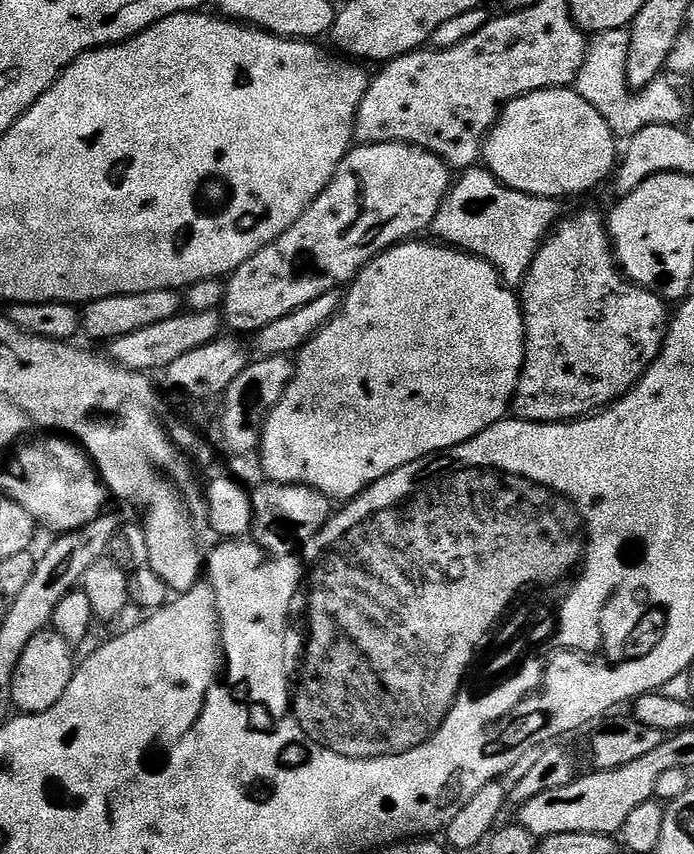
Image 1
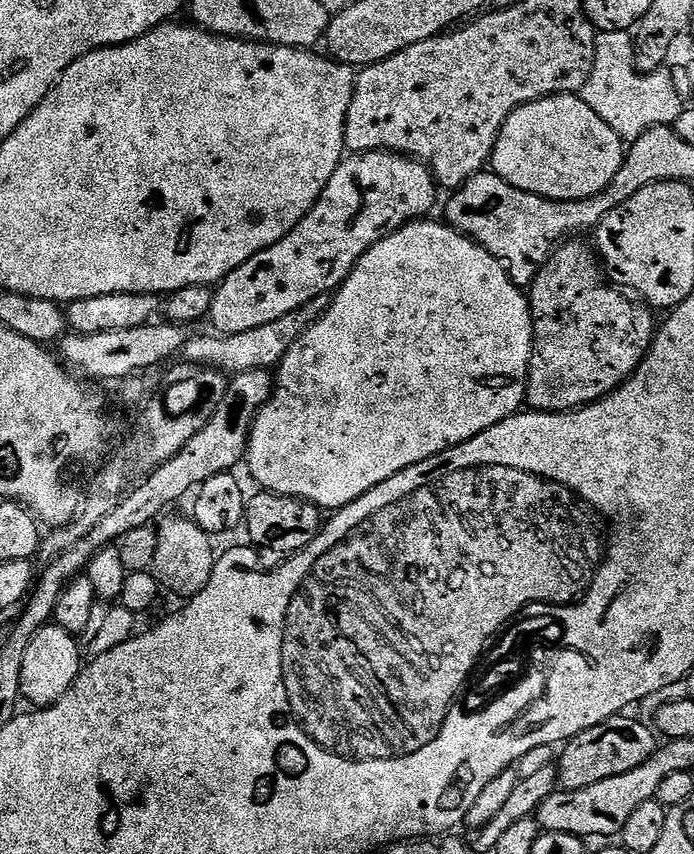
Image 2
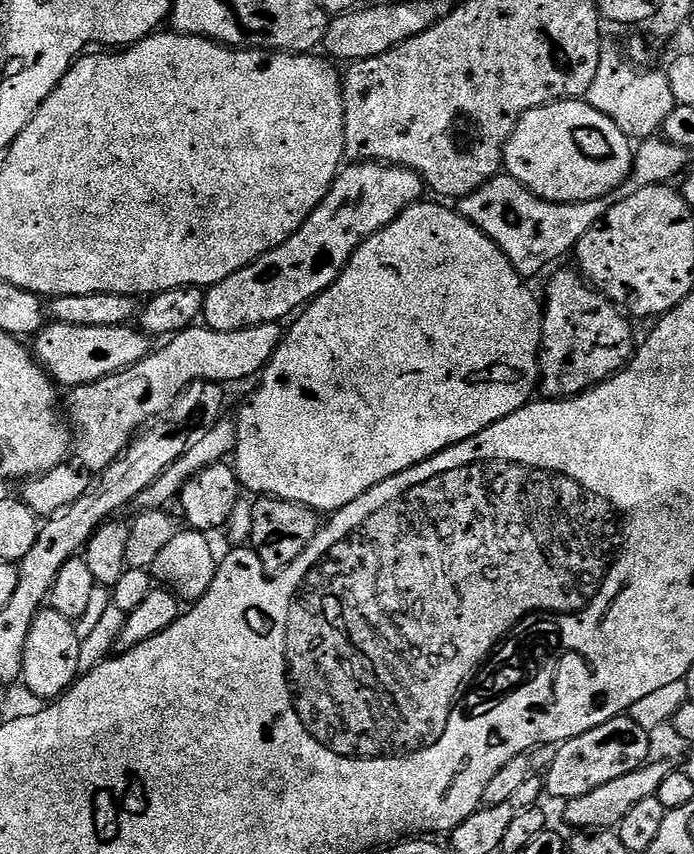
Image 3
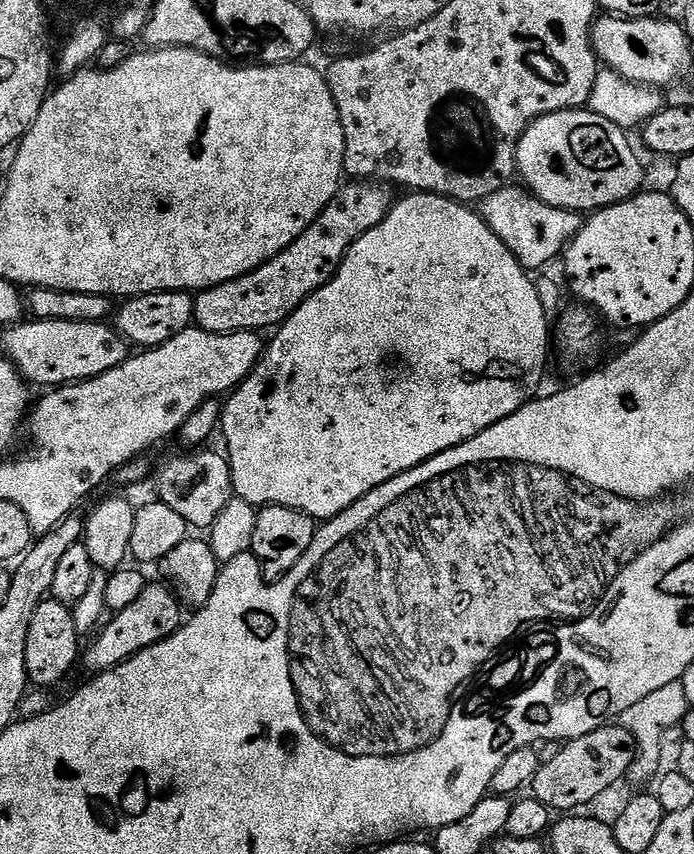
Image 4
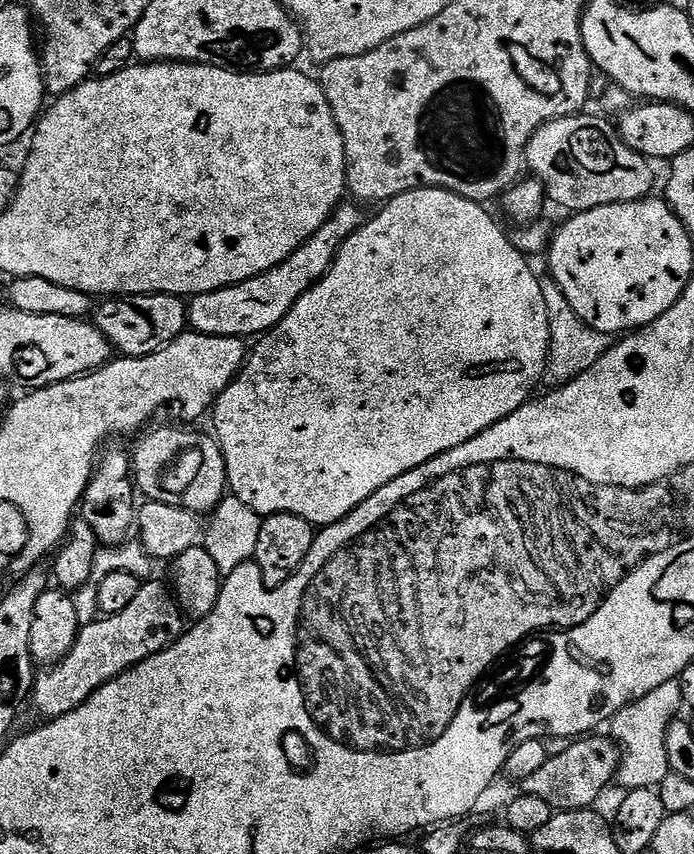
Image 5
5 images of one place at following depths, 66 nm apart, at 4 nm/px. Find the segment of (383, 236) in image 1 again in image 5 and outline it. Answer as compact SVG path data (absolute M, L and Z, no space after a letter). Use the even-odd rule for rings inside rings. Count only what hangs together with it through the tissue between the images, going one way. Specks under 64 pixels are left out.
M352 202L341 203L315 234L301 248L294 250L286 262L274 266L274 270L258 274L246 282L238 282L234 286L219 288L201 296L191 297L187 305L188 322L191 331L201 332L207 336L239 336L241 338L259 337L269 332L278 322L290 314L294 302L302 294L309 292L314 285L330 270L338 250L350 238L352 232L359 230L366 216Z

